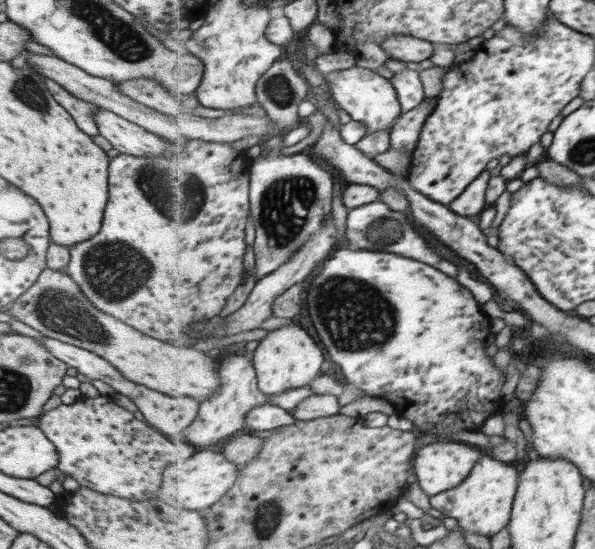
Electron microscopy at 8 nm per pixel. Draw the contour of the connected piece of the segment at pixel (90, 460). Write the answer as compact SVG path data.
M81 397L71 404L59 404L42 412L33 422L57 452L56 469L75 479L80 486L131 501L157 498L161 477L159 471L173 461L183 463L197 453L197 449L187 445L186 440L185 443L173 443L171 437L166 437L145 421L135 420L131 412L115 404L113 397Z

